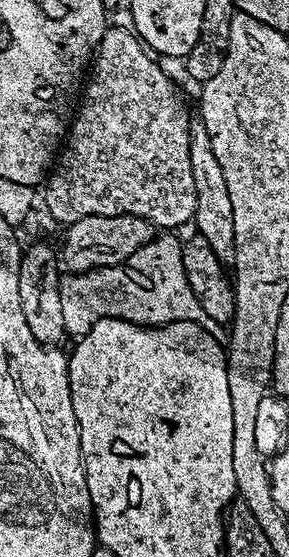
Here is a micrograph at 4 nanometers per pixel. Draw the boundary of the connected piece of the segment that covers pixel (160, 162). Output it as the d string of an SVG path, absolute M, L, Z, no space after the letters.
M106 27L103 38L97 43L97 50L91 61L91 75L84 85L79 107L72 117L71 127L68 129L67 139L64 141L63 151L59 156L59 163L48 173L47 183L44 185L44 188L46 187L45 208L49 211L50 218L58 220L61 226L74 224L79 218L88 216L138 216L149 221L158 229L177 230L173 228L179 227L180 224L188 225L195 214L195 176L191 174L191 146L189 145L191 117L189 117L188 110L185 109L184 102L181 101L180 94L177 93L176 86L169 81L168 74L156 64L158 61L150 55L140 39L128 27L126 28Z

